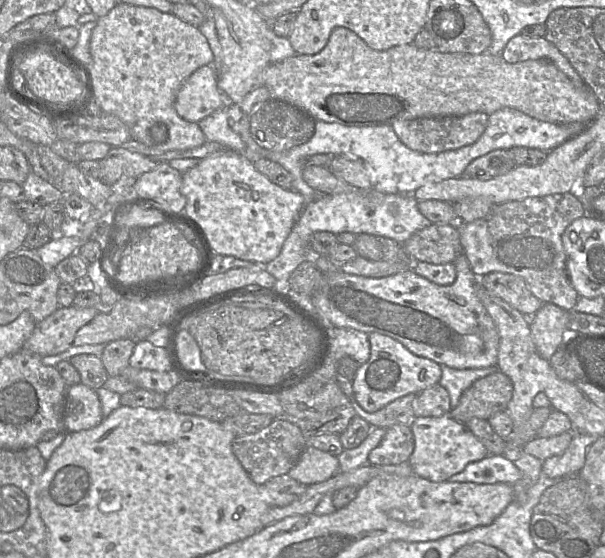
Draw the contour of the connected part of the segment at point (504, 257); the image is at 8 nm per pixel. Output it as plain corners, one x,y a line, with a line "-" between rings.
570,192
494,205
485,217
470,223
458,223
463,253
478,278
490,272
504,272
519,276
524,279
529,290
541,302
553,303
571,311
580,295
568,277
567,255
562,243
562,235
574,220
585,215
586,211
582,203

